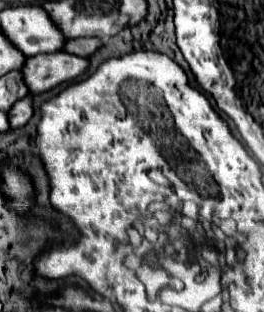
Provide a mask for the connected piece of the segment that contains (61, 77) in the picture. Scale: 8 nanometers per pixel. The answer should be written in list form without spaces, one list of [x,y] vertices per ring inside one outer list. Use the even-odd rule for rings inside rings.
[[[65,51],[27,57],[23,65],[25,83],[31,93],[45,93],[61,83],[71,83],[89,69],[89,59]]]

